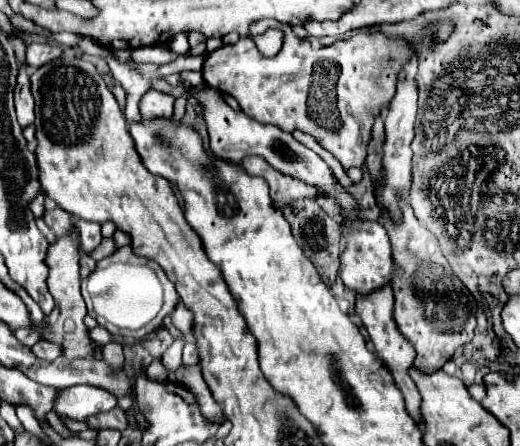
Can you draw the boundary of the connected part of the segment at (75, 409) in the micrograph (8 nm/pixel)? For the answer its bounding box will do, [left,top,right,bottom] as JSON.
[53,385,119,421]

